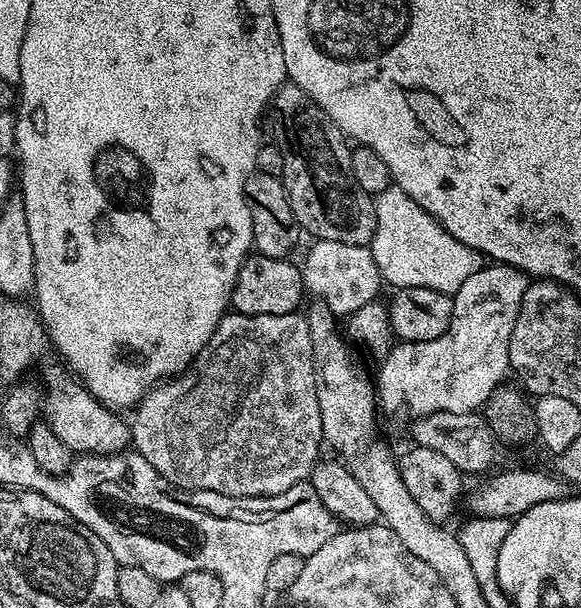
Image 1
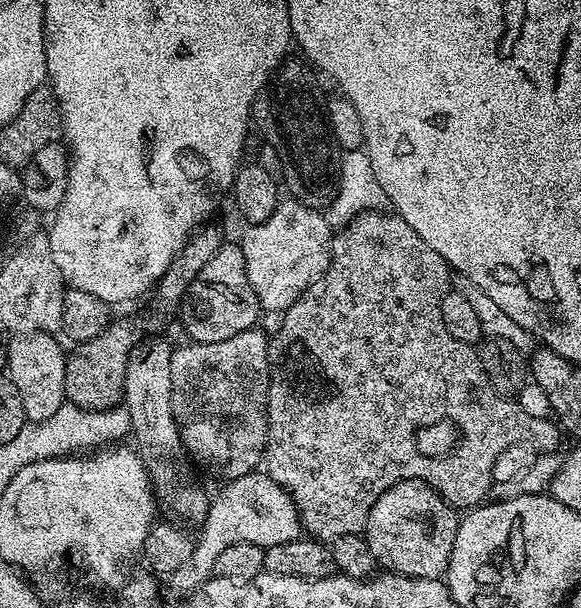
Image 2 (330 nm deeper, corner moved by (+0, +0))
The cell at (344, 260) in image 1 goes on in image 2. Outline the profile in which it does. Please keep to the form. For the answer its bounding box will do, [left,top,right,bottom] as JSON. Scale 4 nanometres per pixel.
[239,198,333,314]

